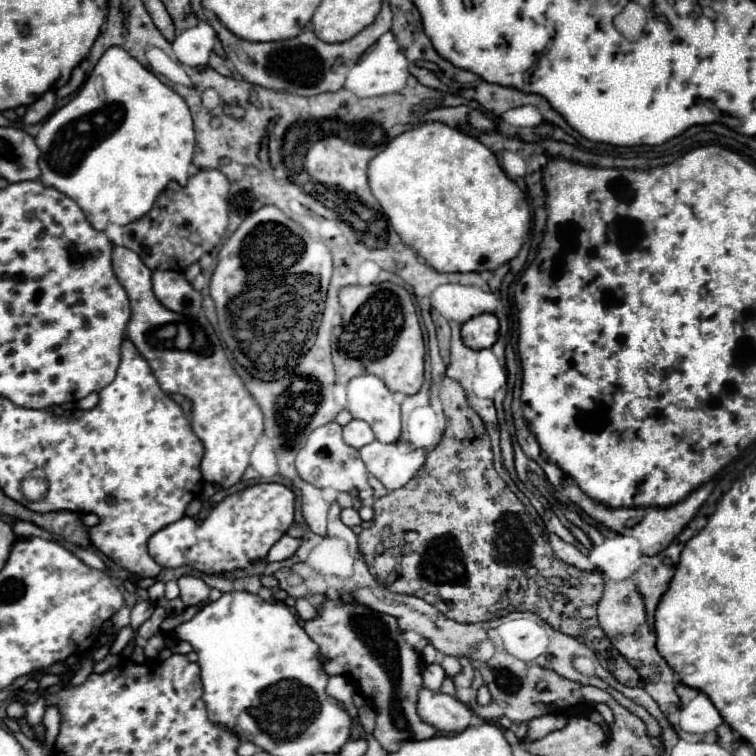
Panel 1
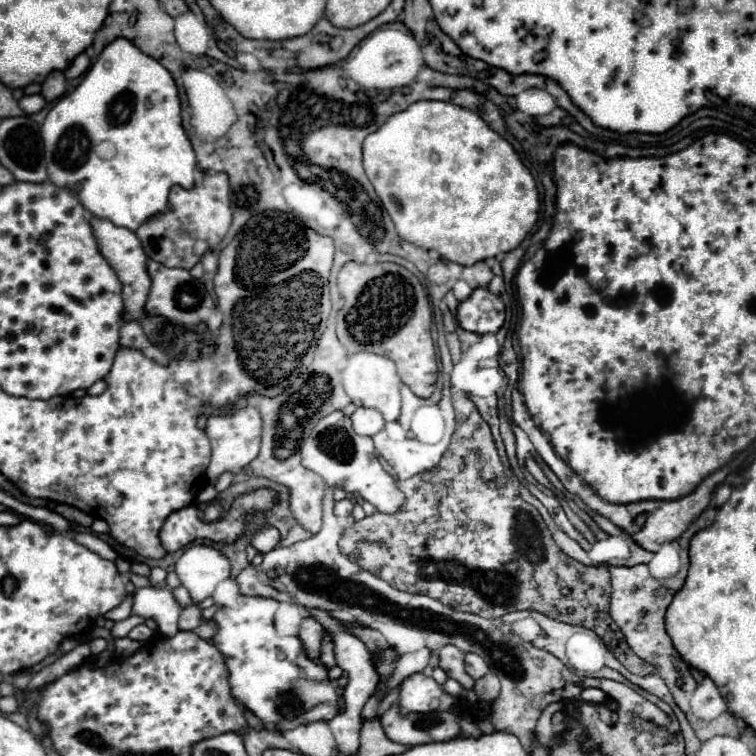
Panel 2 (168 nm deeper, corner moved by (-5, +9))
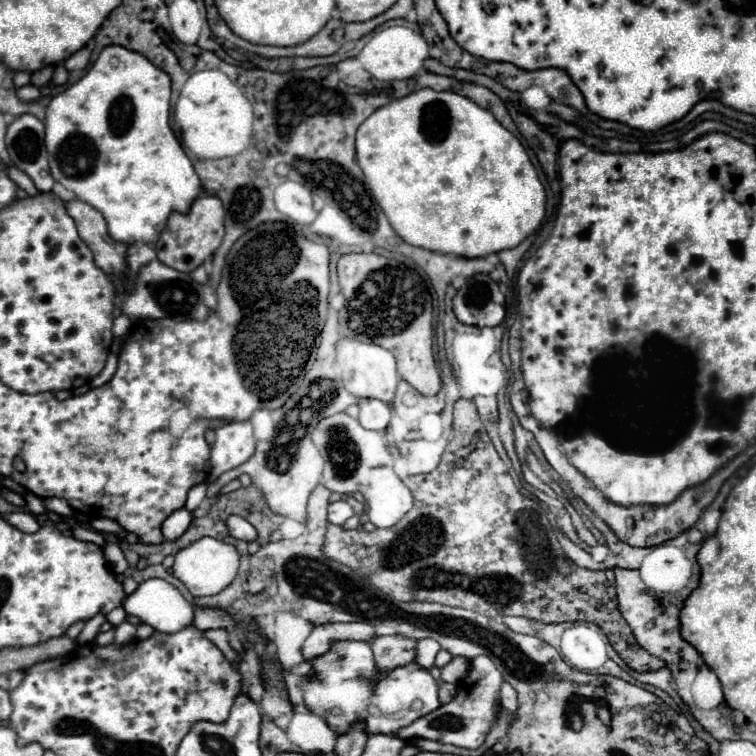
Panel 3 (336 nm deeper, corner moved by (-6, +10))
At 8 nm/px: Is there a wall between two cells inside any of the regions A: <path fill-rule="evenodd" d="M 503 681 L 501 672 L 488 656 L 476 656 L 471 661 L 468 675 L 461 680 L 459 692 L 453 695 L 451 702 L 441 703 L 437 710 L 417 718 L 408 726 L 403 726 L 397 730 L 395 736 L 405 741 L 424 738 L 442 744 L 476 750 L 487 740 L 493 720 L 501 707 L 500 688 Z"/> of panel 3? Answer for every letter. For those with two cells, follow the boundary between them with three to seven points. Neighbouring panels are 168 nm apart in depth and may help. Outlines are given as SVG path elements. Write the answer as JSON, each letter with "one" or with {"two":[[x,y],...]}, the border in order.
{"A":"one"}

